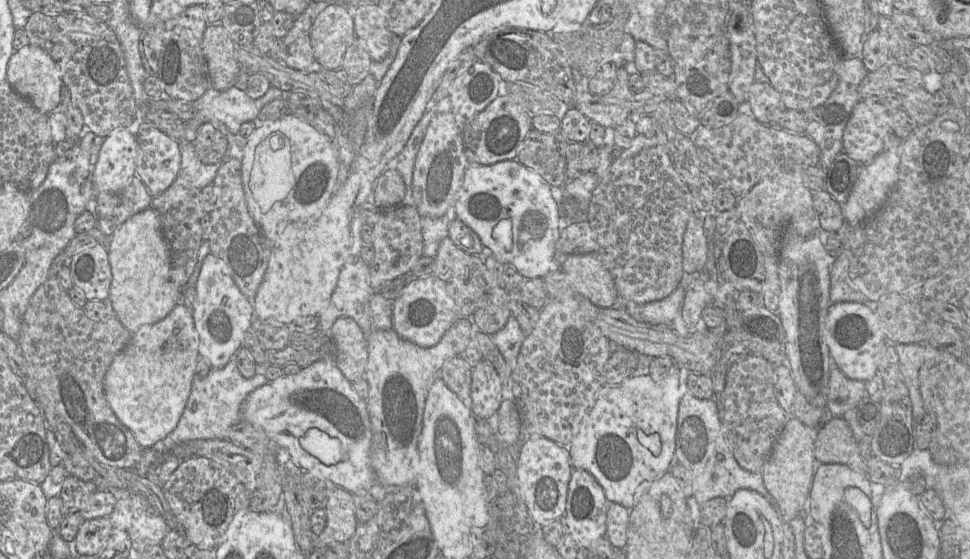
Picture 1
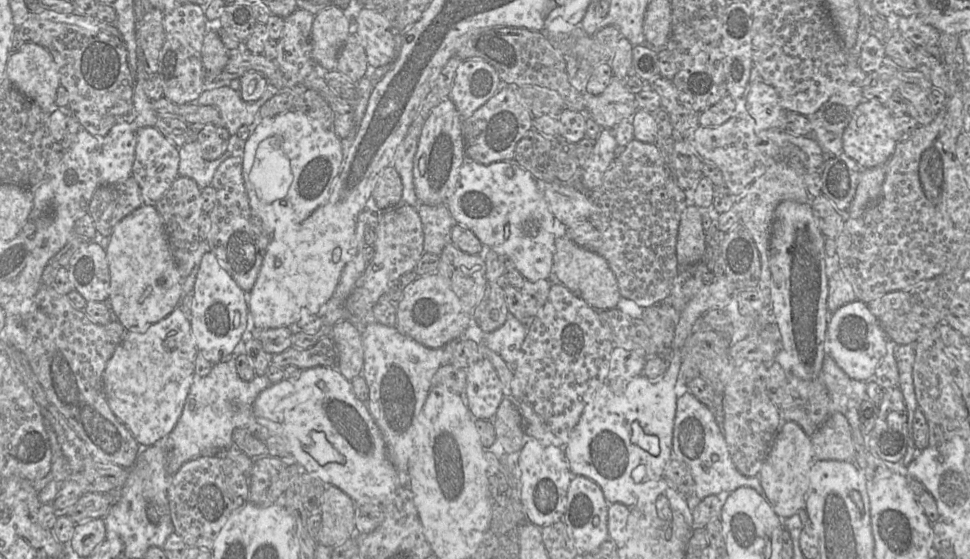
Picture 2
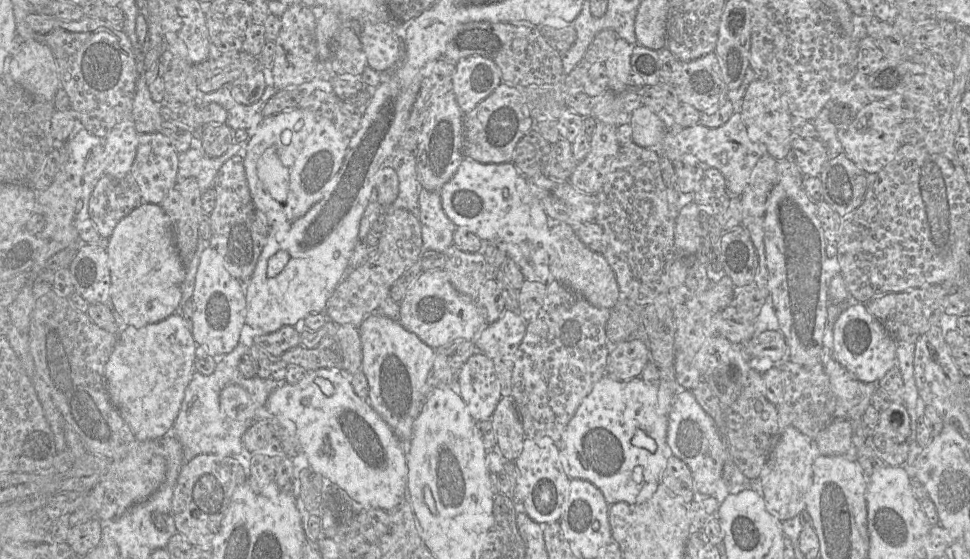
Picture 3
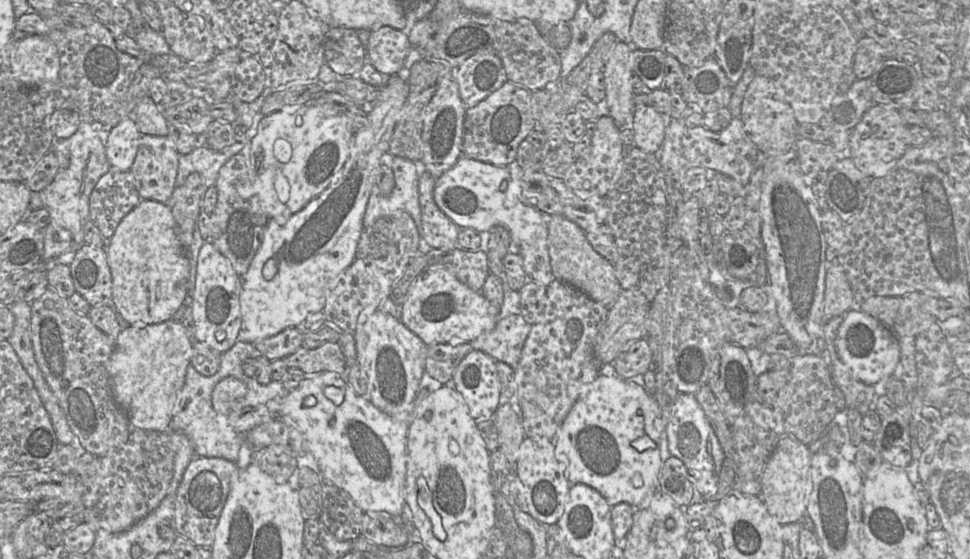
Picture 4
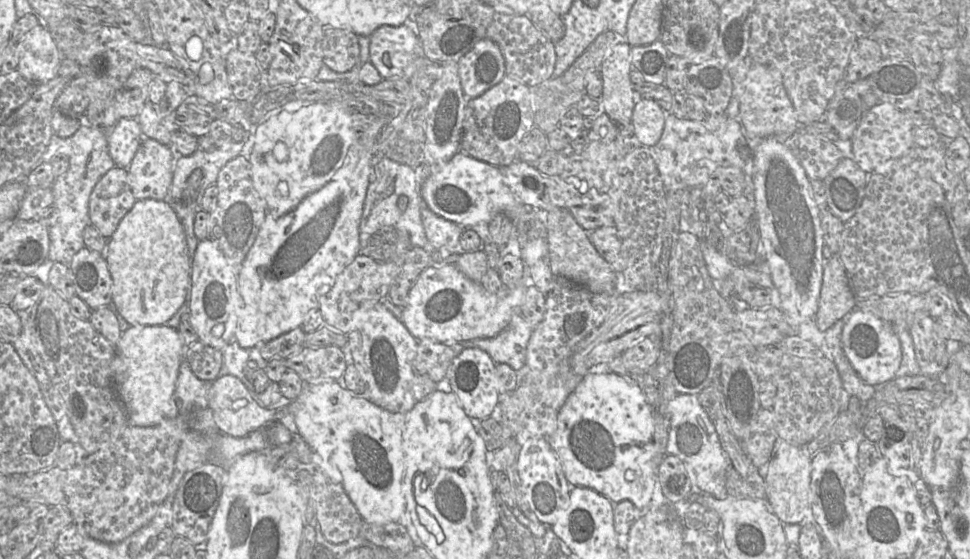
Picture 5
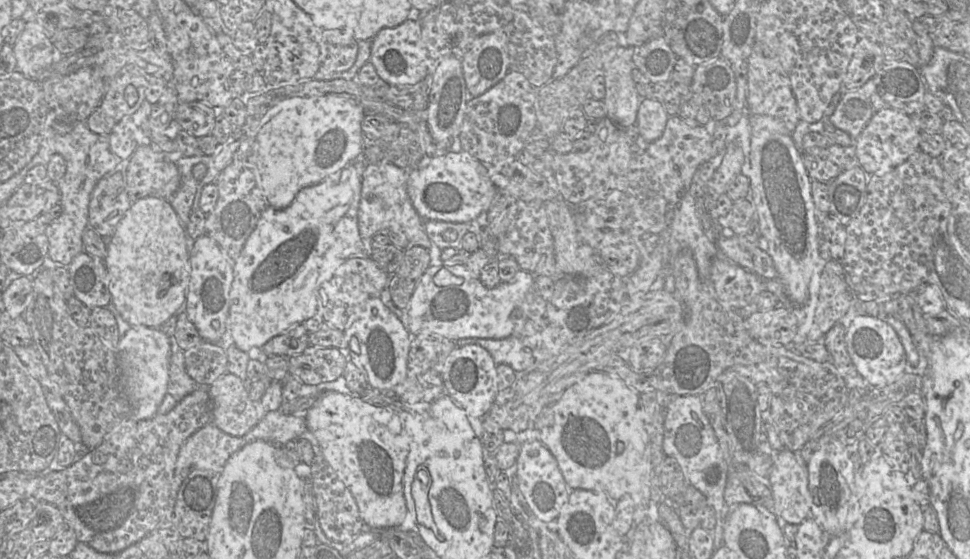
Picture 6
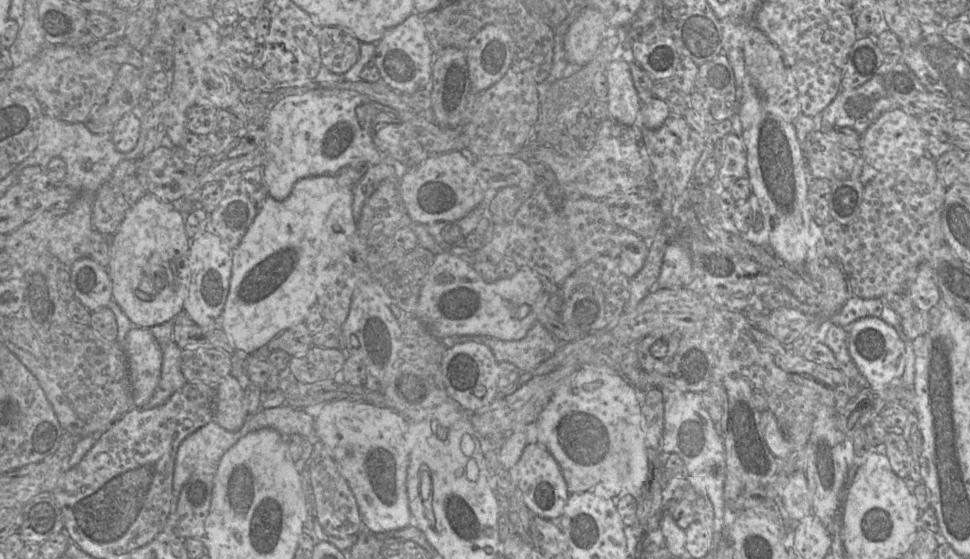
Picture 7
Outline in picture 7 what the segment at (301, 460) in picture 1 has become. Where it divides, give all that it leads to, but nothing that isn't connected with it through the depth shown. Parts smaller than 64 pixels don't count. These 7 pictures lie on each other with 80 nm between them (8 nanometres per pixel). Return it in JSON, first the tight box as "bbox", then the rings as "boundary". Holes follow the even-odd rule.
{"bbox":[315,399,409,534],"boundary":[[[348,399],[324,403],[315,418],[315,437],[325,444],[354,494],[363,531],[378,534],[409,526],[407,445],[402,442],[403,430],[404,416],[394,409]]]}

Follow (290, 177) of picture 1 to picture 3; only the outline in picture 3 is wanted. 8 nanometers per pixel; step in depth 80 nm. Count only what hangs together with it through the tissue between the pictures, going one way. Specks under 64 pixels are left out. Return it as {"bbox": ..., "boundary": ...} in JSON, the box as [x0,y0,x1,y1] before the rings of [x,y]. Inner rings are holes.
{"bbox":[257,148,289,203],"boundary":[[[268,148],[260,156],[257,173],[267,192],[279,203],[285,203],[289,189],[289,172],[279,159],[276,148]]]}

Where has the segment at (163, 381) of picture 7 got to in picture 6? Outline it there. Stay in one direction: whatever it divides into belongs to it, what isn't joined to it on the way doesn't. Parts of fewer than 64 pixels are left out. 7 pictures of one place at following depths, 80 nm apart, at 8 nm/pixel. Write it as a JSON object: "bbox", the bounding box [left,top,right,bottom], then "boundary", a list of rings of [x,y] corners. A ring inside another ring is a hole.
{"bbox":[158,336,199,414],"boundary":[[[174,336],[171,339],[169,378],[167,391],[158,408],[159,414],[170,412],[186,395],[196,390],[199,385],[187,374],[185,369],[184,351]]]}

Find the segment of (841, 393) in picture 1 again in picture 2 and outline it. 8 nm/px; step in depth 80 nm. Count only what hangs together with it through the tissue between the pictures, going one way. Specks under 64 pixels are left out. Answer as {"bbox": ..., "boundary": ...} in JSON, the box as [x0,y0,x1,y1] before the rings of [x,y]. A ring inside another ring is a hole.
{"bbox":[821,354,866,430],"boundary":[[[827,354],[822,367],[821,380],[831,399],[831,414],[843,414],[851,430],[859,430],[859,407],[866,399],[866,382],[848,377]]]}

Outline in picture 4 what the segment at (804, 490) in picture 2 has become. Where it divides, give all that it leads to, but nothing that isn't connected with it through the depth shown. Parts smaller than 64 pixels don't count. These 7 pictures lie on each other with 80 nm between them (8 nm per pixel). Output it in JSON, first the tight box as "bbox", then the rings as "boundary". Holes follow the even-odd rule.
{"bbox":[761,436,812,525],"boundary":[[[782,436],[768,460],[761,477],[761,498],[769,513],[782,525],[800,522],[806,513],[811,492],[812,453],[793,436]]]}

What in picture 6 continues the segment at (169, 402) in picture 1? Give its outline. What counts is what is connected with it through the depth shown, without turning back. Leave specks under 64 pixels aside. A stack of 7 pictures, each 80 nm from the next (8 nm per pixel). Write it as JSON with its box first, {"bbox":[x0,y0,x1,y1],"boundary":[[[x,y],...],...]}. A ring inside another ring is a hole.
{"bbox":[116,326,171,420],"boundary":[[[131,326],[120,337],[116,353],[122,389],[131,406],[130,417],[144,420],[158,413],[158,408],[167,391],[170,351],[171,339],[158,328]]]}

